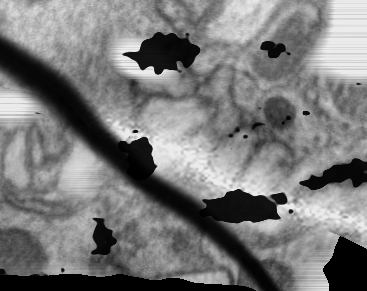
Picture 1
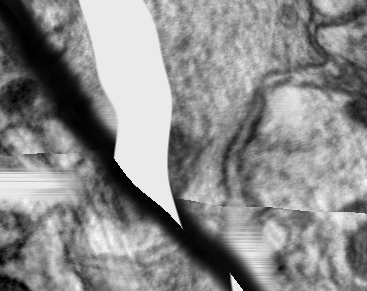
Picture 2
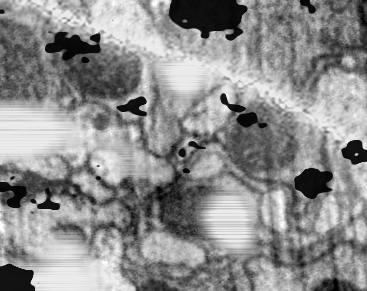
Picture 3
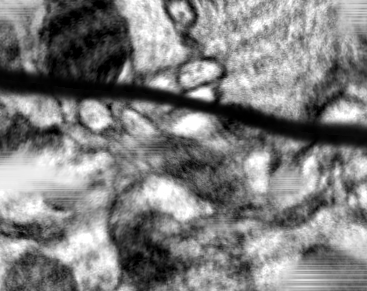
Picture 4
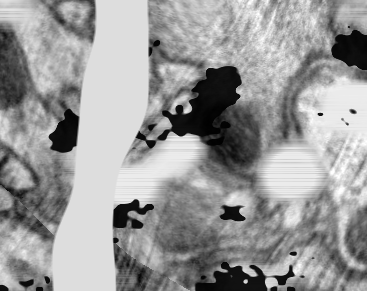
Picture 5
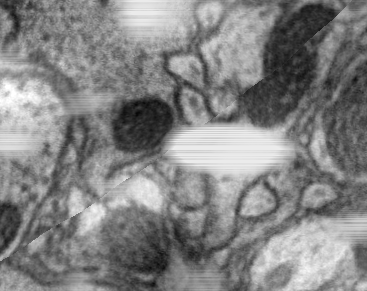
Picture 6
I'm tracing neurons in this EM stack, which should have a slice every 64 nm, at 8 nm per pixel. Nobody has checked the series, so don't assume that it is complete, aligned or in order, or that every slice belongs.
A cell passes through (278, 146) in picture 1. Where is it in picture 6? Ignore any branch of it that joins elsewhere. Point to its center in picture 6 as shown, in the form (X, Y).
(256, 201)

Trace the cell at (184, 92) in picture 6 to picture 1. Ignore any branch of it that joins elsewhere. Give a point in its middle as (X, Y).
(181, 115)

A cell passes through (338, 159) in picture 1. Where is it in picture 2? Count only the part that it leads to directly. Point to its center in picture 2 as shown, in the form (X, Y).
(32, 163)

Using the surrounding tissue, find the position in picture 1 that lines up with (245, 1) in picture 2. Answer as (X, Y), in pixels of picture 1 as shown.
(49, 8)

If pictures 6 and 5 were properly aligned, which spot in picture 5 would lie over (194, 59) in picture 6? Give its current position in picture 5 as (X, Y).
(164, 66)

